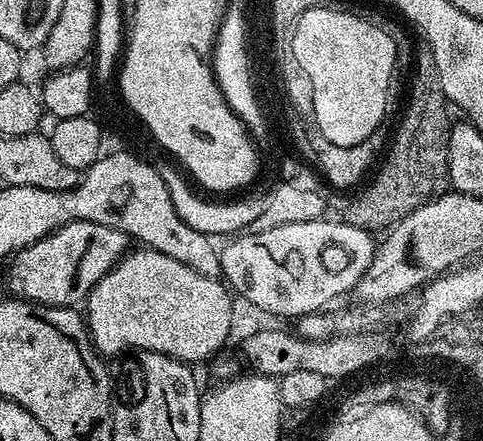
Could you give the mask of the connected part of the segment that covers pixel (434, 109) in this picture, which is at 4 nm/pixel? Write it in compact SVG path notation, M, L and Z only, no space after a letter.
M426 41L416 50L416 71L408 90L408 107L400 118L390 150L381 161L382 168L370 186L360 193L344 210L343 221L369 232L391 229L410 212L417 210L432 198L442 194L449 185L448 144L453 119L448 119L450 103L442 92L434 52Z

